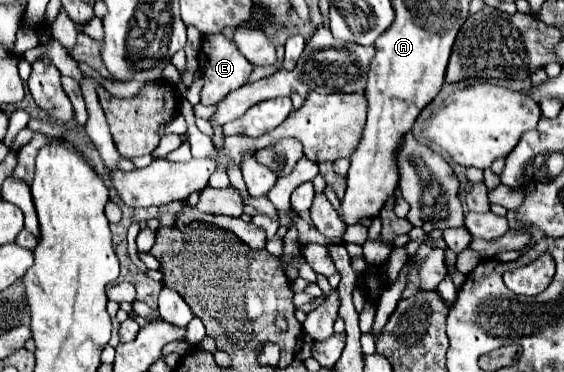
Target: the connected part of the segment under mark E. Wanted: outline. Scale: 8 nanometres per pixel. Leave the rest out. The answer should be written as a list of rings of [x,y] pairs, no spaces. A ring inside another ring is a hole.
[[[220,32],[204,36],[202,46],[200,46],[200,74],[202,74],[202,80],[204,80],[204,86],[202,86],[202,92],[200,92],[200,102],[204,106],[218,104],[218,100],[222,100],[228,92],[244,86],[248,82],[252,70],[254,70],[254,66],[240,54],[234,40],[226,38]]]

